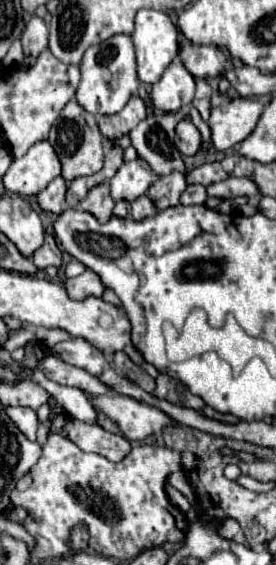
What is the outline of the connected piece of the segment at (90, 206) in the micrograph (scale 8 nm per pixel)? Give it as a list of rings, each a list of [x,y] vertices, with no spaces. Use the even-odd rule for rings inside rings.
[[[99,184],[99,186],[91,188],[89,194],[81,200],[81,208],[91,212],[101,224],[111,218],[113,206],[115,206],[115,202],[113,202],[113,198],[109,194],[109,186],[107,184]]]

